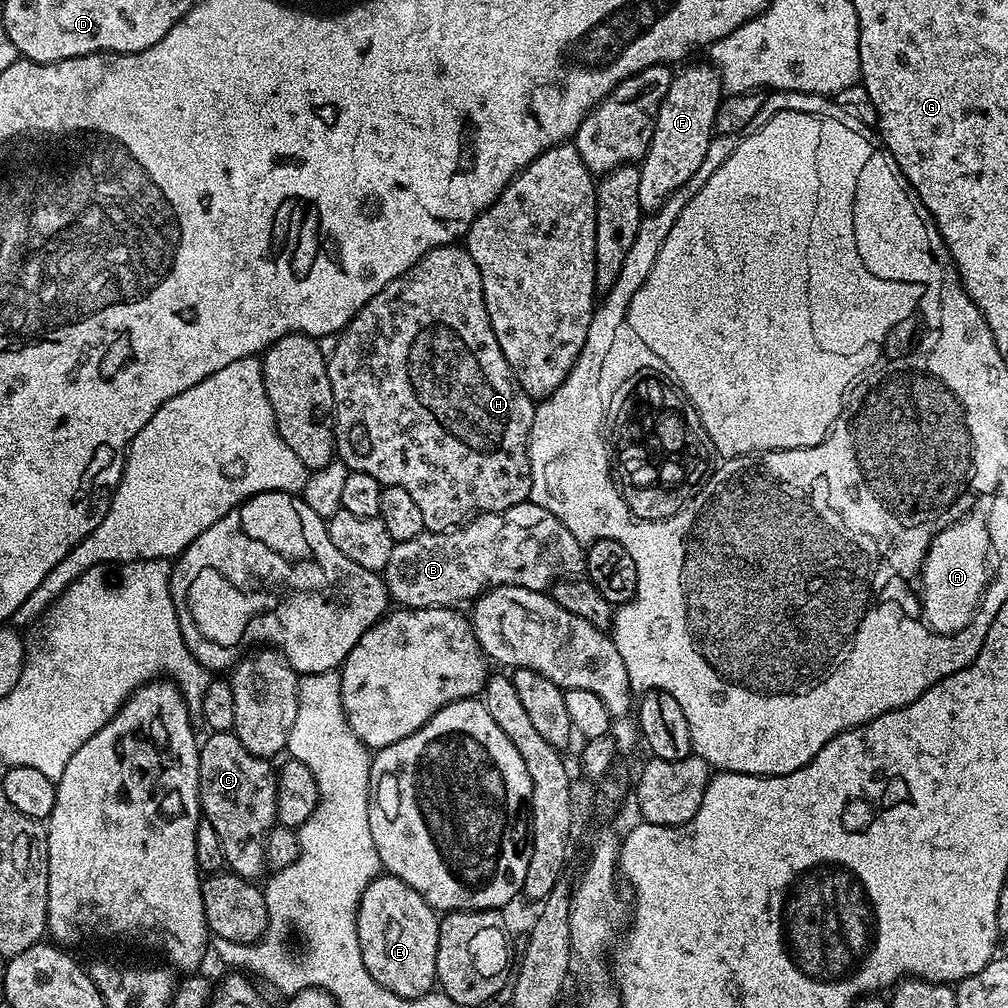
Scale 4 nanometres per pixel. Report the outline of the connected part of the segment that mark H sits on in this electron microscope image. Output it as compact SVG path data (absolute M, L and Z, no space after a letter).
M454 243L443 244L441 248L430 249L415 266L410 270L406 270L406 274L394 278L394 282L390 282L378 294L374 294L374 298L370 298L370 302L366 302L366 306L362 306L362 310L358 310L356 317L346 325L343 332L336 336L334 350L327 353L326 359L328 361L328 373L330 374L330 386L334 390L334 406L336 407L336 456L338 460L348 470L370 474L370 478L378 478L381 486L402 486L402 490L406 490L406 494L410 494L410 498L414 498L415 504L418 505L418 510L422 510L422 522L427 531L447 532L471 520L473 516L480 515L482 512L505 512L510 506L518 506L529 499L532 475L530 474L530 462L528 461L528 435L534 422L536 404L532 397L527 396L522 390L522 386L518 382L518 378L514 374L510 362L506 362L506 354L502 354L502 346L498 346L498 338L494 338L494 326L490 326L490 314L486 314L486 298L482 294L482 274L478 274L478 266L474 266L474 258L470 258L467 247L461 246L459 243Z

